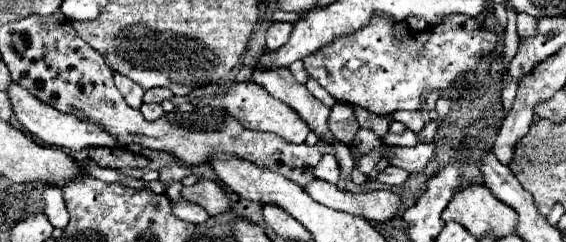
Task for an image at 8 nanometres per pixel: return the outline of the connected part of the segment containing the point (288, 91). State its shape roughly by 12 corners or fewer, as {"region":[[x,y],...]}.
{"region":[[288,69],[252,73],[252,81],[290,105],[318,137],[328,129],[330,109]]}

